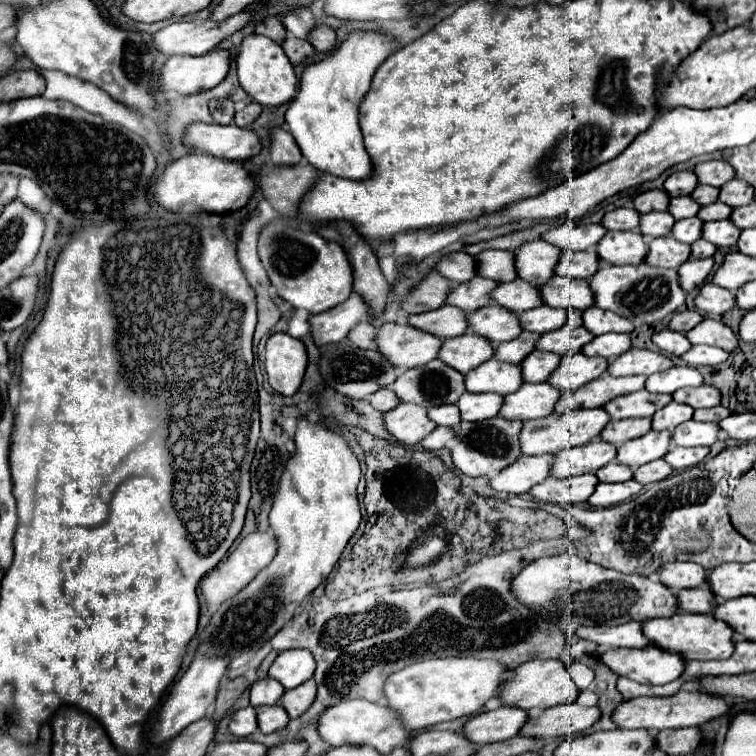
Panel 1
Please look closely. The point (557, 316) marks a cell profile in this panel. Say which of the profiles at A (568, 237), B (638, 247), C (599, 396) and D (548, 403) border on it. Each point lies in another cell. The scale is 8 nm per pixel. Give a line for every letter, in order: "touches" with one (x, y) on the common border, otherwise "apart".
A: apart
B: apart
C: apart
D: apart

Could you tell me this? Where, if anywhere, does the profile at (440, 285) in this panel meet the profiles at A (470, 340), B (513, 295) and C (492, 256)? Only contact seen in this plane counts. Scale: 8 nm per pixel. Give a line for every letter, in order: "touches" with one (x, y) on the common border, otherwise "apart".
A: apart
B: apart
C: apart

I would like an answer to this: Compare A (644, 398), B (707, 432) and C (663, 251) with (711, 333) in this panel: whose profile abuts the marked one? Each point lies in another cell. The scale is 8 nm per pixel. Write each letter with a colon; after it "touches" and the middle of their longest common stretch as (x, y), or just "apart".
A: apart
B: apart
C: apart

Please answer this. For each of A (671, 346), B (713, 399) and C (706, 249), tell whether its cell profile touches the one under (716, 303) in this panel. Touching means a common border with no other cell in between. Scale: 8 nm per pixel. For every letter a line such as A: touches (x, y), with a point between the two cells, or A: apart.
A: apart
B: apart
C: apart

